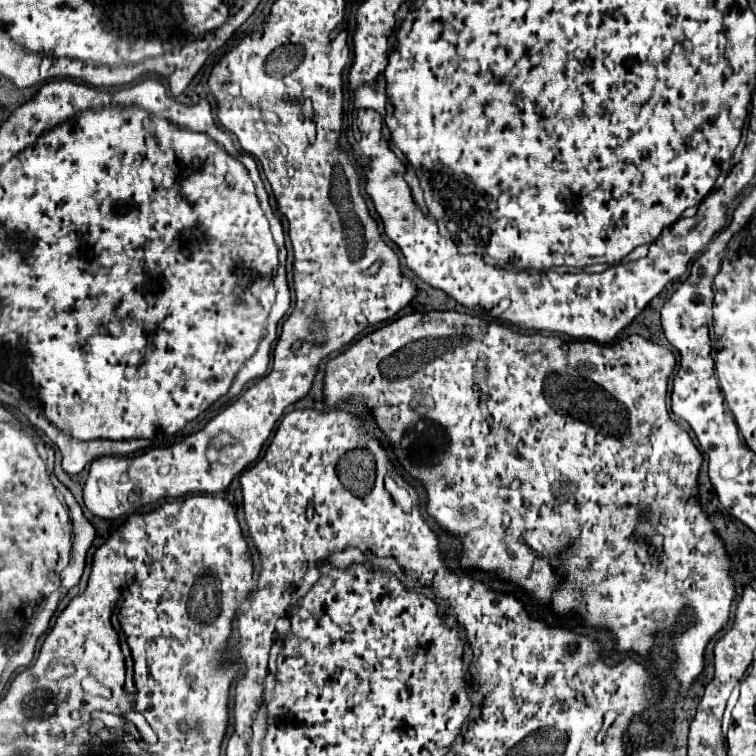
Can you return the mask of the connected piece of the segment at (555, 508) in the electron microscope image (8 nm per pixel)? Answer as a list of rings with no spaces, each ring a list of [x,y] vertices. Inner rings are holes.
[[[456,310],[429,311],[425,314],[405,314],[391,324],[377,328],[365,336],[361,336],[353,346],[349,346],[339,356],[331,358],[325,368],[325,400],[329,406],[335,406],[339,400],[355,400],[371,408],[377,426],[389,436],[393,444],[393,452],[397,462],[417,480],[423,482],[427,490],[427,512],[439,522],[441,528],[457,534],[463,542],[461,564],[465,568],[481,568],[489,574],[497,572],[501,578],[511,580],[523,586],[539,604],[549,604],[559,616],[581,616],[589,626],[603,626],[611,630],[619,640],[619,650],[647,654],[653,638],[659,630],[671,628],[675,624],[677,614],[683,606],[691,606],[695,610],[695,622],[685,632],[675,636],[675,654],[677,664],[673,668],[677,680],[681,682],[681,690],[687,690],[693,680],[703,670],[703,652],[707,642],[727,624],[731,600],[735,596],[733,580],[729,578],[729,556],[723,546],[649,546],[641,538],[637,538],[637,528],[641,528],[641,516],[647,516],[649,522],[655,522],[657,534],[663,536],[663,544],[723,544],[721,538],[713,532],[713,524],[707,520],[705,512],[699,506],[697,492],[697,474],[703,462],[701,452],[689,438],[687,430],[675,422],[667,412],[667,380],[675,370],[677,358],[675,354],[657,342],[651,342],[639,334],[631,334],[619,338],[609,344],[595,344],[591,340],[563,340],[555,334],[545,336],[541,332],[519,332],[507,324],[491,324],[479,320],[475,316]],[[483,368],[485,382],[489,386],[487,412],[481,410],[479,384],[475,380],[477,370]],[[651,564],[657,566],[651,570]]]

